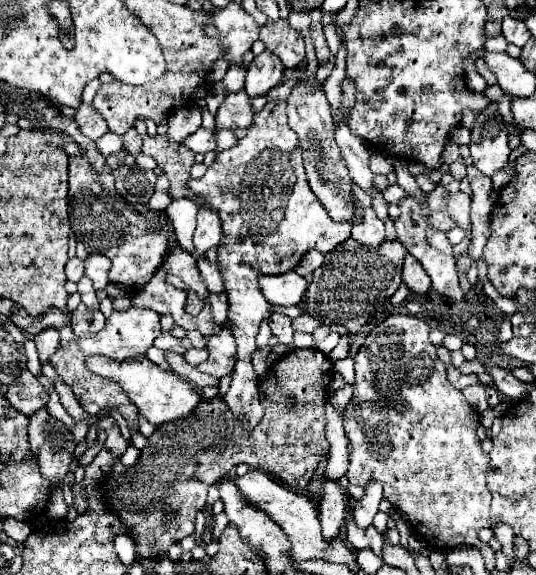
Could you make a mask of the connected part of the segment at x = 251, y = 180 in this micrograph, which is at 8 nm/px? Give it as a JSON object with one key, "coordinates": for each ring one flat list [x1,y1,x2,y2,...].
{"coordinates":[[268,100,260,112,254,112,246,136,230,150,220,152,202,178,190,178,188,188,202,200,202,206,218,212,222,222,218,272,222,274,228,294,228,326,238,344,232,384,224,400,232,412,246,416,248,428,254,428,264,410,258,398,252,354,256,350,260,324,272,314,272,304,264,300,262,288,258,288,258,276,286,274,294,270,300,258,310,250,330,252,350,238,352,224,330,220,328,212,310,192,302,150,296,132,288,126,284,100]]}

